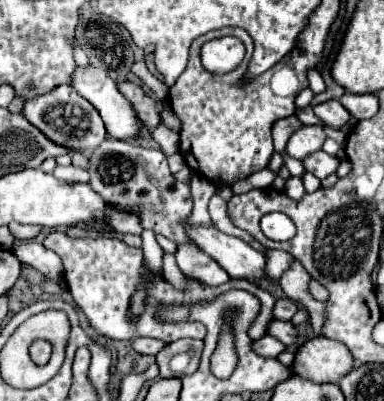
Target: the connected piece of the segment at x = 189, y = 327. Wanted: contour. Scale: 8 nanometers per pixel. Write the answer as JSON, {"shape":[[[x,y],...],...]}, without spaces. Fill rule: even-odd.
{"shape":[[[53,231],[45,237],[43,245],[55,251],[59,257],[63,257],[67,289],[71,291],[75,303],[87,315],[89,325],[93,329],[97,329],[101,335],[107,335],[111,339],[153,337],[153,339],[161,339],[163,343],[171,343],[171,341],[177,341],[177,339],[183,339],[183,337],[203,339],[205,337],[205,327],[201,323],[169,325],[169,323],[159,323],[159,321],[151,319],[151,315],[155,311],[155,305],[159,301],[163,301],[163,303],[205,301],[205,299],[213,299],[219,293],[229,291],[229,289],[245,289],[245,291],[251,291],[253,295],[257,295],[261,299],[261,313],[259,313],[257,321],[251,325],[251,331],[249,331],[251,339],[261,339],[267,333],[267,325],[273,321],[271,309],[275,307],[275,297],[269,291],[259,289],[257,285],[253,285],[251,281],[245,281],[245,279],[231,279],[231,281],[227,281],[225,285],[219,285],[219,287],[207,287],[205,283],[199,283],[197,279],[187,279],[185,289],[175,289],[165,277],[151,275],[151,271],[147,271],[147,267],[143,267],[143,251],[141,249],[129,247],[121,239],[109,239],[109,237],[71,239],[63,231]],[[141,287],[147,289],[145,311],[137,319],[129,319],[131,295],[135,291],[139,291]]]}

